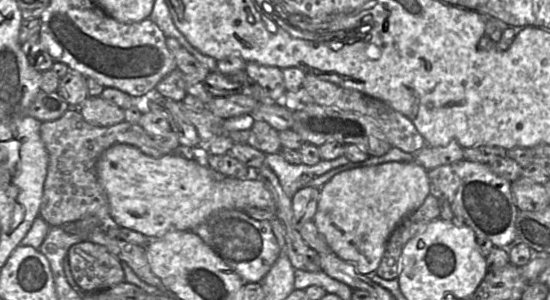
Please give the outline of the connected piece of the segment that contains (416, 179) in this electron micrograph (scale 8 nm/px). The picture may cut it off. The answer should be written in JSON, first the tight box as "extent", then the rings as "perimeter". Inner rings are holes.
{"extent":[313,161,430,275],"perimeter":[[[416,161],[412,162],[386,162],[372,166],[358,167],[343,171],[332,177],[320,189],[320,198],[318,201],[317,211],[314,215],[313,222],[318,231],[325,237],[331,250],[342,260],[352,263],[358,272],[364,275],[372,275],[376,273],[378,266],[386,250],[386,245],[390,235],[398,227],[398,225],[411,213],[416,211],[430,194],[430,185],[428,179],[428,171]]]}

